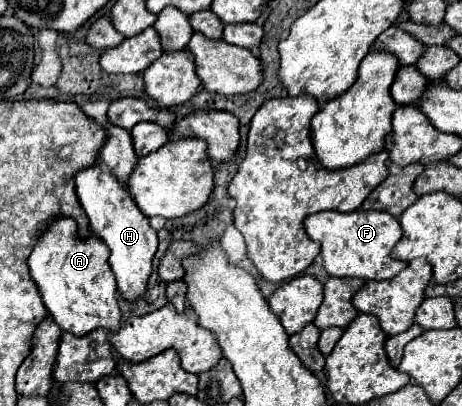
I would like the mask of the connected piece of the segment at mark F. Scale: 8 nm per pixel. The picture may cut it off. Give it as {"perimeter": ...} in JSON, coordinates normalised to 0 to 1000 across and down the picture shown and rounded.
{"perimeter":[[[768,517],[768,522],[686,522],[660,537],[660,567],[665,581],[677,596],[695,601],[695,631],[699,631],[699,660],[712,670],[712,680],[760,680],[760,685],[786,685],[786,690],[842,690],[859,680],[868,665],[877,665],[881,645],[872,640],[851,640],[842,631],[846,611],[864,596],[868,586],[868,557],[864,542],[851,537],[838,522],[816,522],[816,517]]]}

